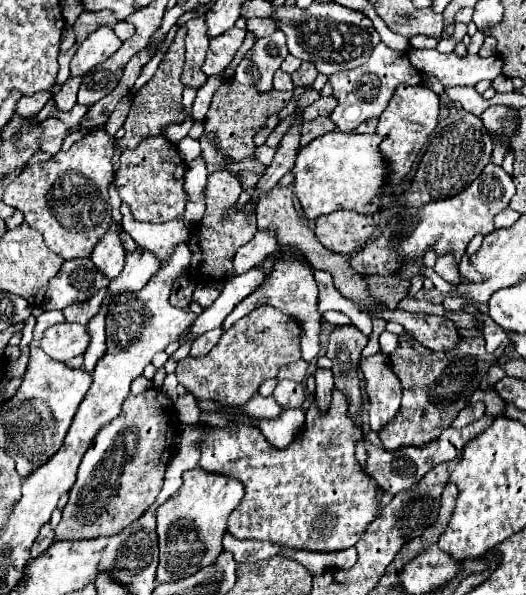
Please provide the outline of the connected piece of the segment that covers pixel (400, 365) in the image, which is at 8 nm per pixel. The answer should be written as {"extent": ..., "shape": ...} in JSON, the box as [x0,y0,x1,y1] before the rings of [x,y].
{"extent":[379,334,505,450],"shape":[[[407,334],[399,336],[399,348],[389,356],[389,362],[403,386],[403,402],[395,418],[379,430],[383,448],[397,450],[401,446],[425,446],[437,440],[437,436],[441,436],[441,432],[457,418],[461,408],[469,404],[473,392],[479,390],[479,382],[487,374],[489,366],[493,366],[503,354],[505,348],[489,354],[483,338],[463,338],[449,352],[421,354],[413,348]]]}

